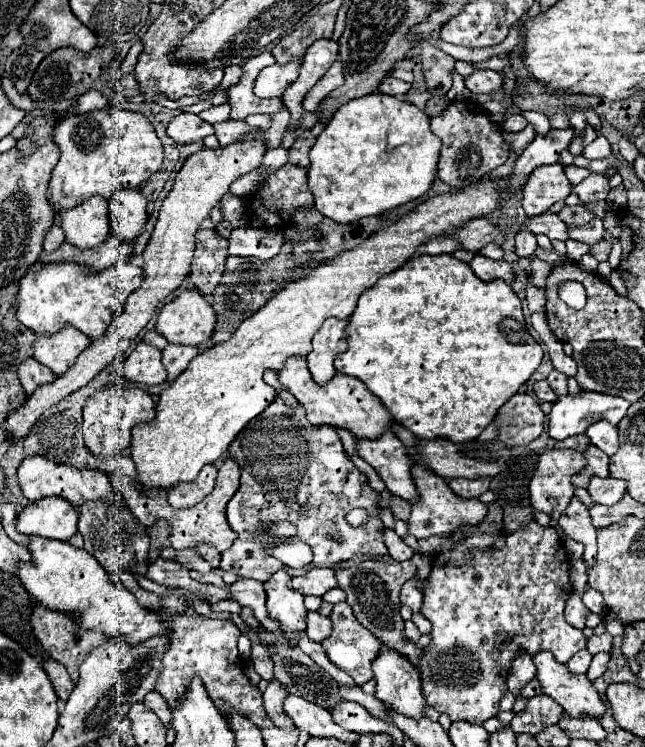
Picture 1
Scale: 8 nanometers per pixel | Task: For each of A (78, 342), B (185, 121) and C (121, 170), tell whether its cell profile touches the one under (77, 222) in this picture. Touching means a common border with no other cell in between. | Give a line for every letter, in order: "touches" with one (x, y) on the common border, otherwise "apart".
A: apart
B: apart
C: touches (83, 202)

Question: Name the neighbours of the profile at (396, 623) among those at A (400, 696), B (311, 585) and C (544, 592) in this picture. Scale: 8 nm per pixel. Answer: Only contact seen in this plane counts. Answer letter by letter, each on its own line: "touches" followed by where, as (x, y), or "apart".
A: touches (399, 653)
B: touches (336, 577)
C: touches (421, 657)

